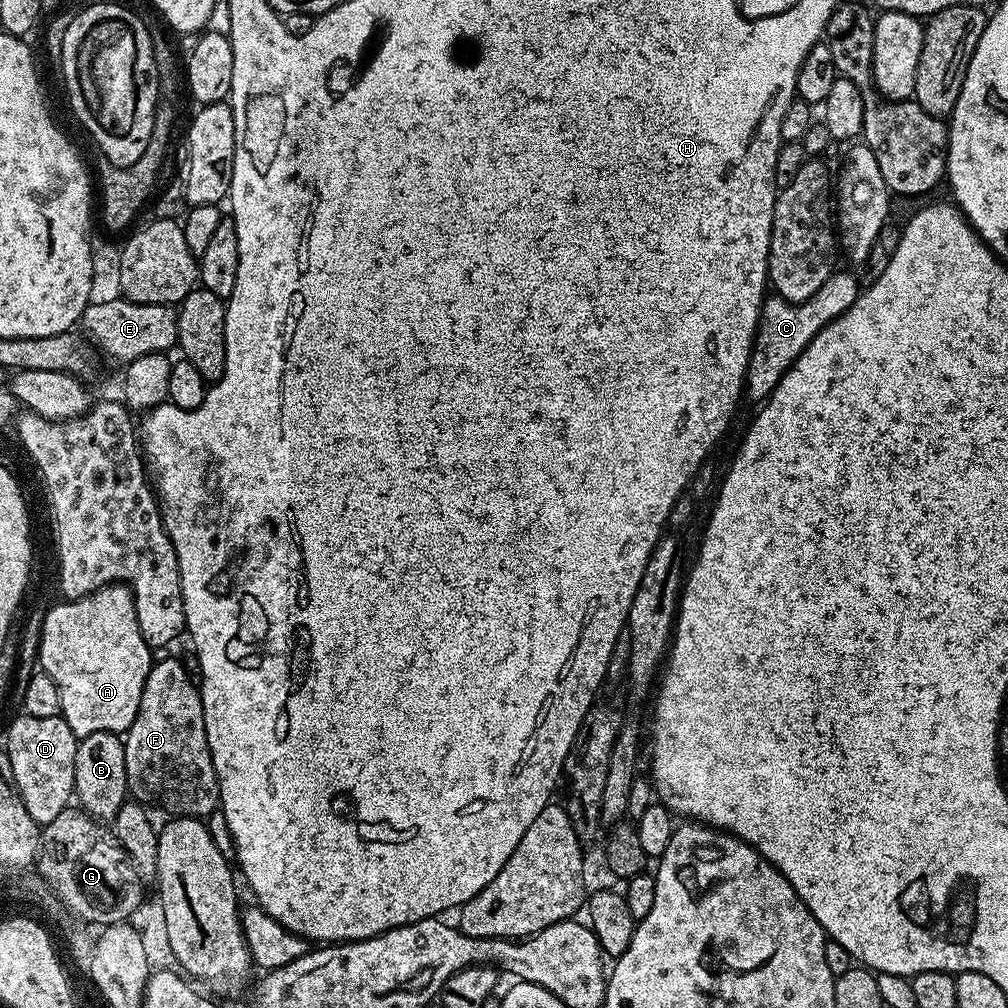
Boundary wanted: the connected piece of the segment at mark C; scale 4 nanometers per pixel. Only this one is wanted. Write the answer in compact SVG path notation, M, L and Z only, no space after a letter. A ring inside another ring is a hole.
M837 270L809 300L800 304L791 304L781 296L772 294L767 297L760 311L758 326L756 327L756 341L752 344L752 353L748 369L744 375L747 399L763 402L768 395L778 386L778 382L790 370L790 366L810 346L810 342L830 322L834 322L860 296L861 283L855 275Z

